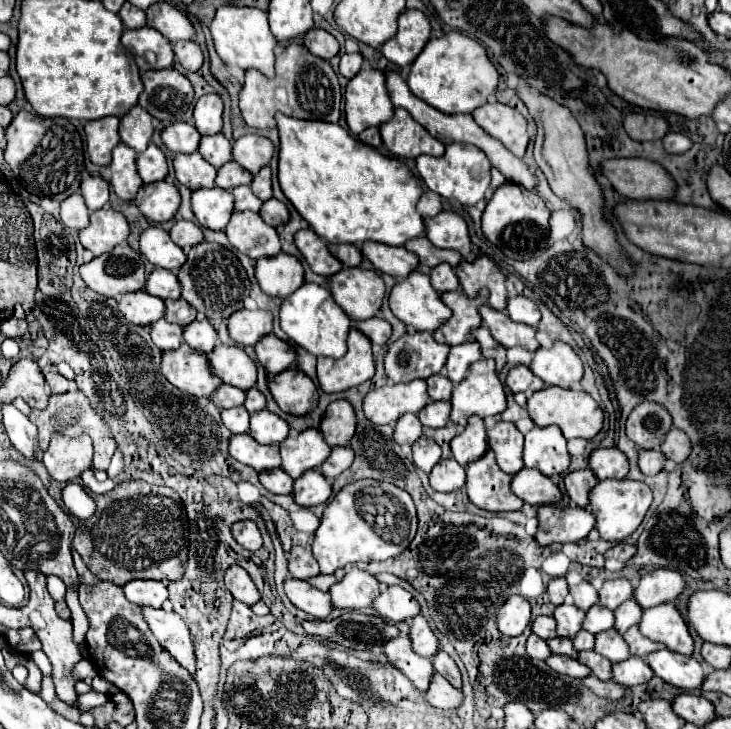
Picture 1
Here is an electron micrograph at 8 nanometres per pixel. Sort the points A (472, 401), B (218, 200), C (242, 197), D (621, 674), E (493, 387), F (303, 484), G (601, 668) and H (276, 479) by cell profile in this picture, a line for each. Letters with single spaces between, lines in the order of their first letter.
A E
B
C
D
F
G
H

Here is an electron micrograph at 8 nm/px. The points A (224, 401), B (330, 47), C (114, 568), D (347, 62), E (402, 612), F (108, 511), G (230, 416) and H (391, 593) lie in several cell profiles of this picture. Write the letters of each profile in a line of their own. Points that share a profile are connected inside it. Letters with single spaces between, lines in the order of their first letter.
A
B
C F
D
E H
G

